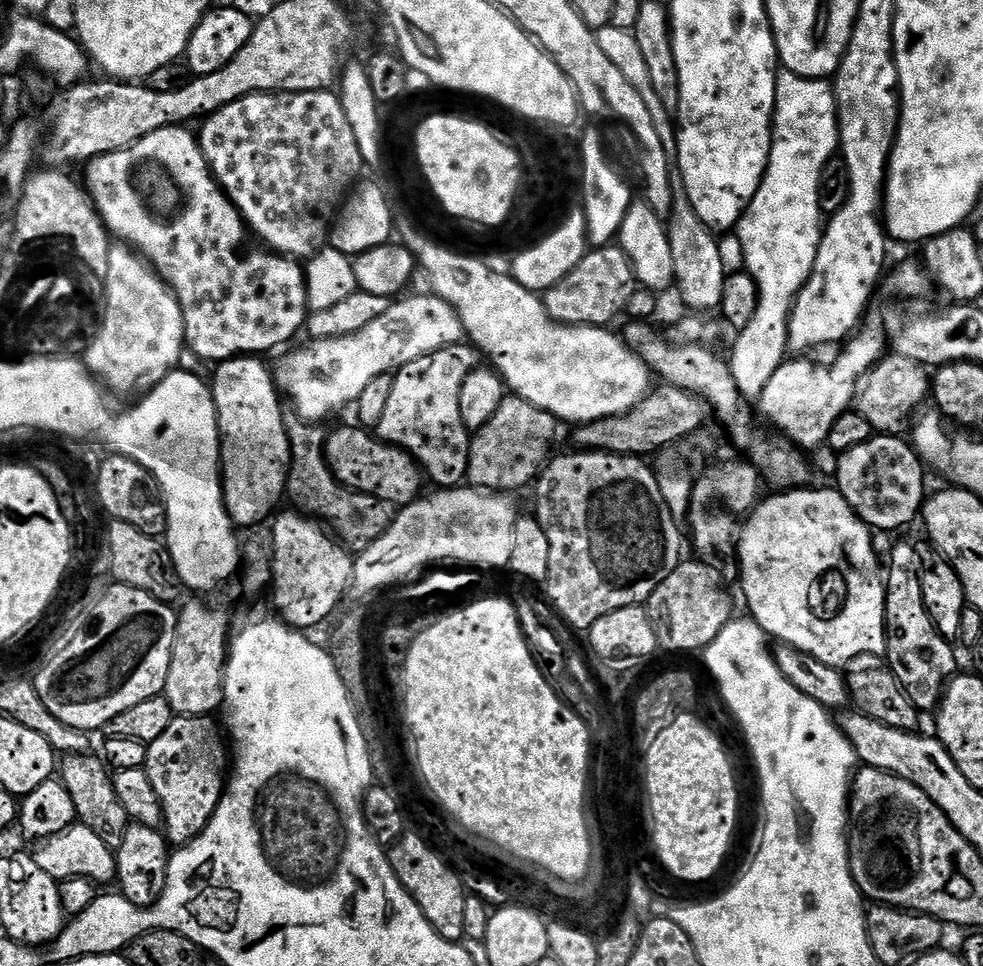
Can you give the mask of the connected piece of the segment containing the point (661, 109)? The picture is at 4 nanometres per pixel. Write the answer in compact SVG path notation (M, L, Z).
M607 24L606 27L596 32L596 37L598 46L602 46L602 51L606 53L606 58L610 58L614 66L618 66L618 70L626 77L626 82L630 82L630 86L638 90L642 102L646 102L646 110L650 110L650 119L654 122L654 131L658 133L658 138L662 142L662 150L666 150L666 162L672 166L670 172L672 215L668 220L668 237L673 251L676 291L678 290L683 302L689 307L689 311L698 314L706 314L711 312L710 310L715 311L720 306L722 286L725 284L728 269L724 266L722 252L715 240L717 237L704 227L701 219L694 214L689 195L686 194L682 172L678 165L677 121L673 113L668 112L666 106L662 106L658 93L654 91L650 70L646 66L642 49L636 41L635 31L618 30L613 24Z

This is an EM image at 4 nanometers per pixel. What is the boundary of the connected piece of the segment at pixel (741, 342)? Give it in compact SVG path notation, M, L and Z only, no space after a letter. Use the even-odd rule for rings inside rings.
M787 70L777 71L776 110L772 117L772 149L768 169L758 186L758 194L754 194L750 206L744 211L744 217L734 229L734 236L740 239L740 252L744 255L743 267L754 278L760 291L758 310L754 310L750 326L739 329L737 336L740 337L733 342L732 356L730 355L734 378L749 397L758 398L762 390L766 390L766 382L774 378L774 370L778 370L778 366L782 366L789 355L788 319L802 286L806 286L814 270L822 235L818 182L822 178L826 162L833 160L839 147L840 123L836 117L836 93L833 85L827 79L807 80L805 76Z

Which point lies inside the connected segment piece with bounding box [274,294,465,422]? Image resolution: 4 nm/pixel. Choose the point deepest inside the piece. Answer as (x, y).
(322, 378)

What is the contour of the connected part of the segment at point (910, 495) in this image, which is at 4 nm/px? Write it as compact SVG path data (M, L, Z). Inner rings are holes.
M887 434L873 435L871 440L862 442L862 446L854 446L850 450L839 453L836 461L836 474L834 484L846 498L846 502L855 510L856 515L873 530L881 528L884 532L896 532L907 524L917 523L922 509L926 503L926 491L924 492L925 465L920 455L912 447L907 439Z

